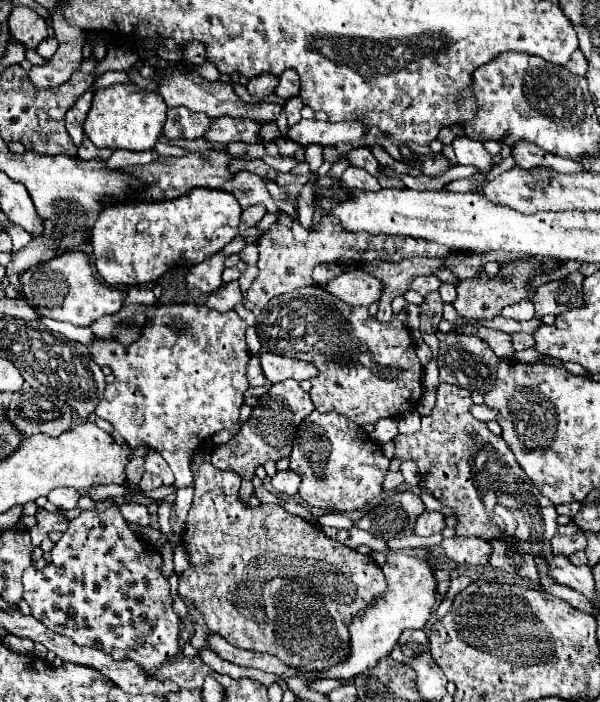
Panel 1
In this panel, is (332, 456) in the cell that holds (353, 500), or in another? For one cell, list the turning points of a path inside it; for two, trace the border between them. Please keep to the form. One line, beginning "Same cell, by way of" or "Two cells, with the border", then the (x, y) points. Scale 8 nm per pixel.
Same cell, by way of (338, 475)

